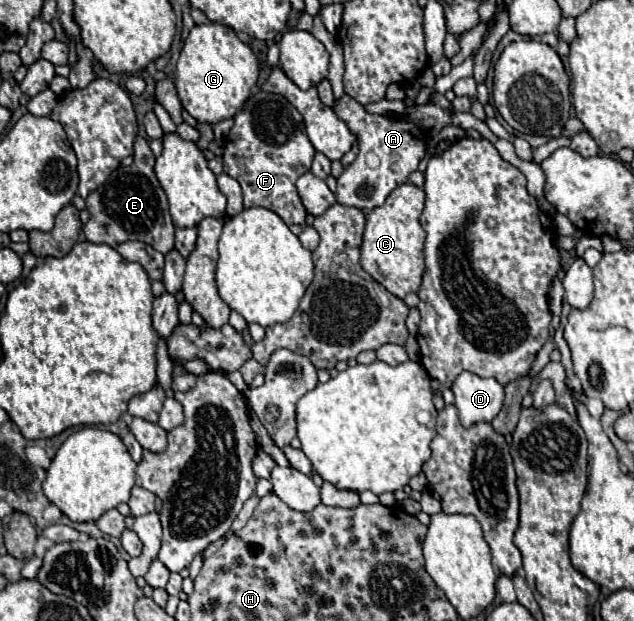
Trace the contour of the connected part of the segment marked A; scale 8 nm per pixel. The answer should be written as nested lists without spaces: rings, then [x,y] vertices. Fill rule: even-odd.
[[[345,95],[335,107],[335,113],[347,123],[349,129],[359,137],[359,153],[355,161],[341,173],[337,179],[337,201],[349,207],[359,209],[373,209],[385,203],[387,195],[401,183],[409,179],[413,171],[417,171],[419,161],[425,157],[425,139],[417,125],[397,119],[397,117],[383,117],[371,115],[363,109],[361,103],[353,101],[353,97]],[[367,153],[375,153],[381,161],[379,167],[371,169],[367,165]]]

